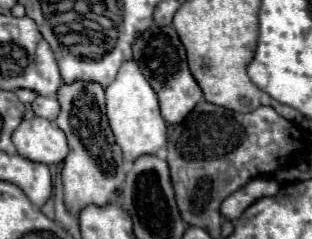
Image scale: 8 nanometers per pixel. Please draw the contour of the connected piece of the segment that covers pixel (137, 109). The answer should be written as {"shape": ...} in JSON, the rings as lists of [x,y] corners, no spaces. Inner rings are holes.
{"shape":[[[134,60],[124,62],[124,66],[120,66],[118,70],[116,80],[106,88],[106,114],[116,142],[122,148],[124,158],[130,162],[144,154],[156,154],[168,140],[166,120],[160,114],[156,92],[152,90]]]}

